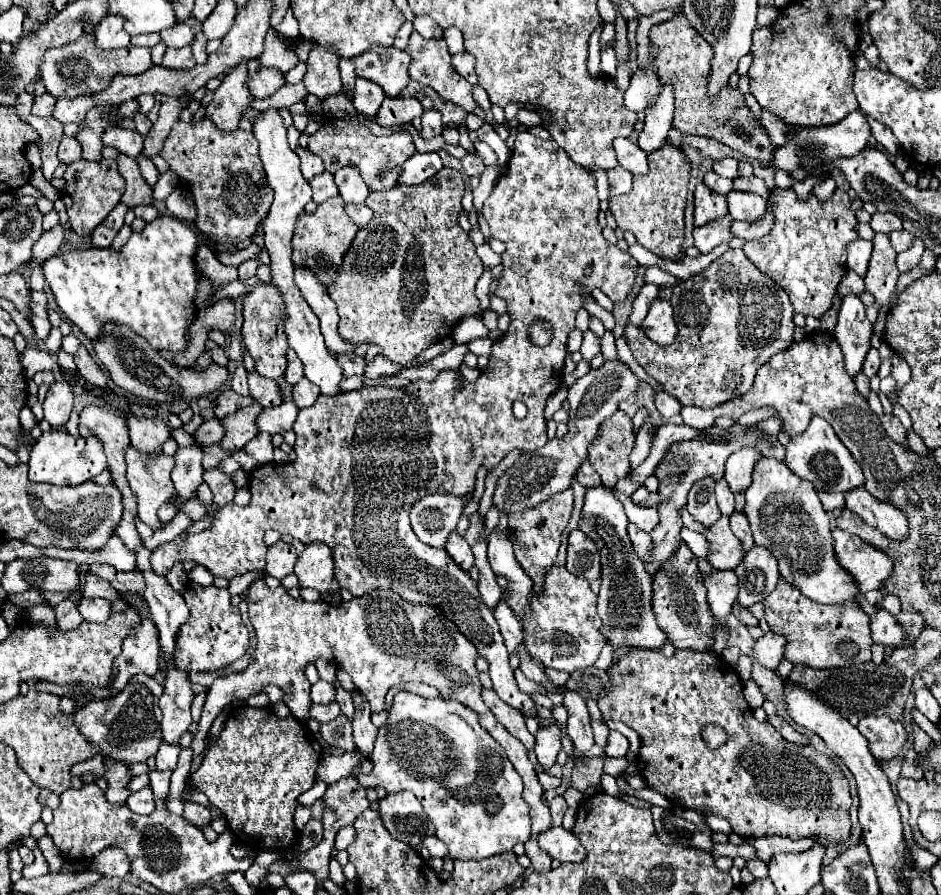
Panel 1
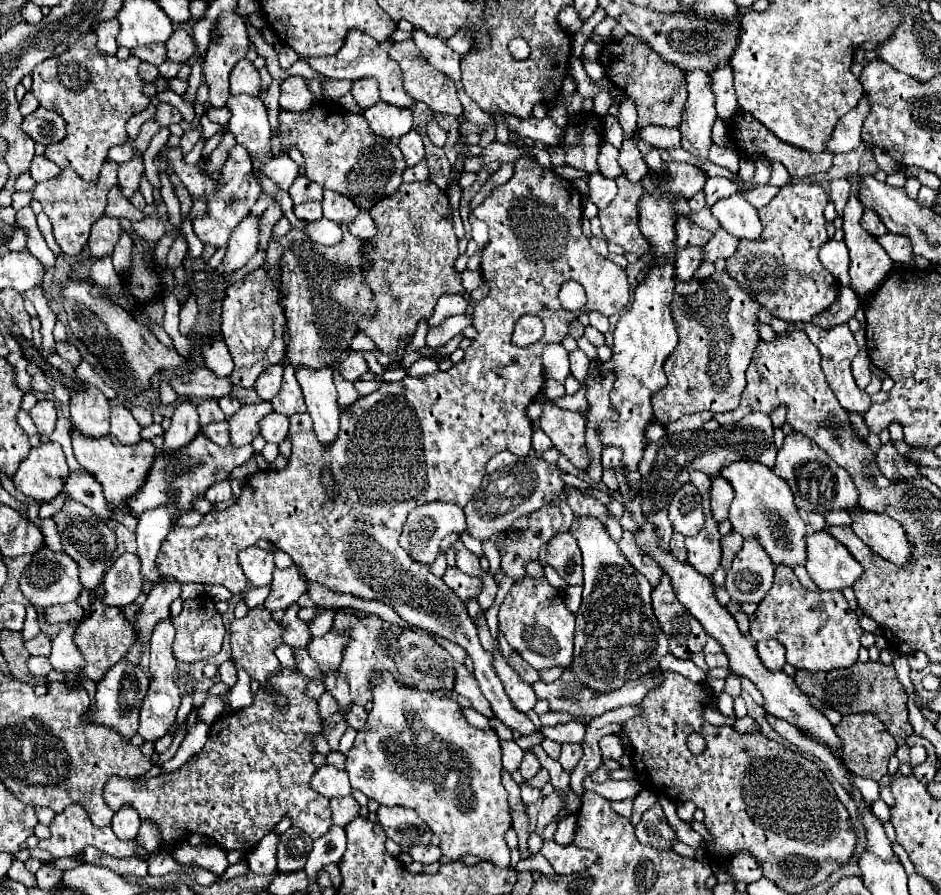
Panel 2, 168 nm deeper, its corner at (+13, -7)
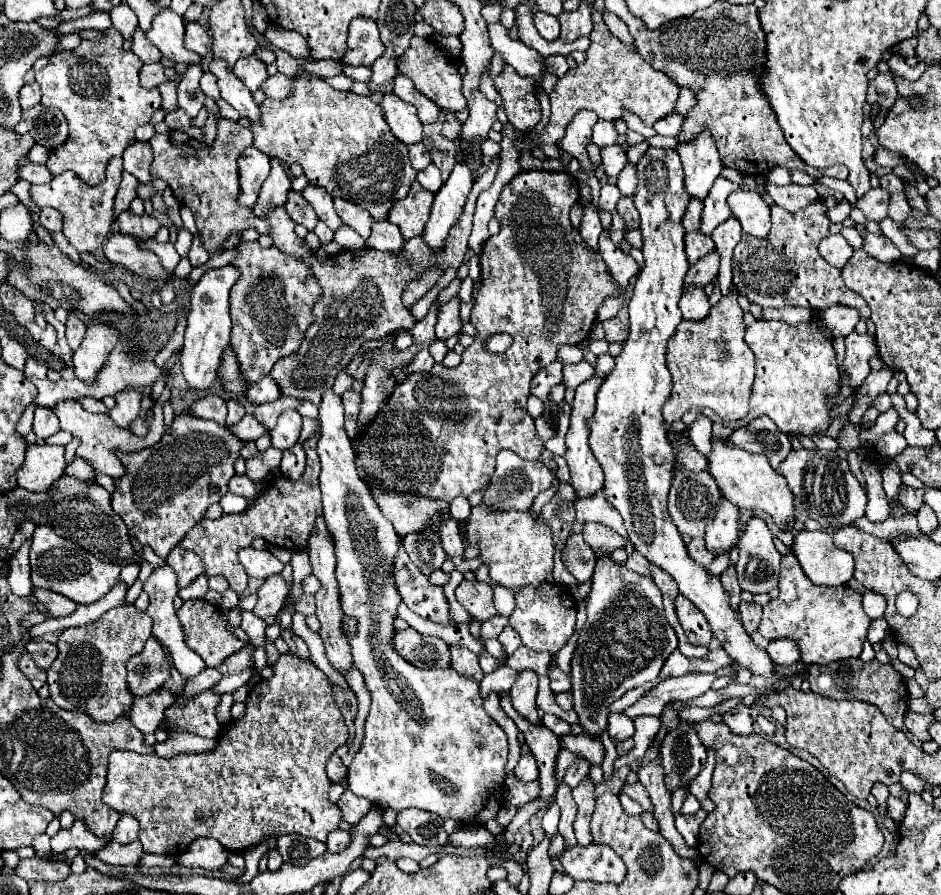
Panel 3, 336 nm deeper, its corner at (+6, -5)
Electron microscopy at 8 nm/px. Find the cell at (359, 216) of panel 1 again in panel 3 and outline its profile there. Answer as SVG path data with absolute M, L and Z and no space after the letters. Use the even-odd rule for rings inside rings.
M381 220L373 224L367 246L375 250L385 250L385 252L401 252L405 246L405 240L401 238L401 232L395 224L391 224L389 220Z

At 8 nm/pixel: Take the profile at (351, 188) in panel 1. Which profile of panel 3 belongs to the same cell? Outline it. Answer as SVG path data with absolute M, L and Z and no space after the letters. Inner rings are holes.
M335 198L335 210L339 212L339 216L343 218L343 222L347 226L351 226L359 236L363 236L365 240L369 238L371 234L371 224L373 224L373 218L367 210L343 200L343 198Z

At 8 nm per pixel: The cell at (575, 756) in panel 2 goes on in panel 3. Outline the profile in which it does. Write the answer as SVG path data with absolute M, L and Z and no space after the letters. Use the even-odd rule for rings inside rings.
M579 756L579 760L577 760L571 768L567 768L563 782L565 782L569 788L575 788L575 786L587 776L587 772L589 772L589 762L587 762L583 756Z

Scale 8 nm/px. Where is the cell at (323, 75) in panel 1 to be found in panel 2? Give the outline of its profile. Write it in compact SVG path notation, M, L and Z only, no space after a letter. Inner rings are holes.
M288 76L282 86L280 86L280 108L288 110L288 112L304 112L308 108L312 108L316 102L320 102L320 96L316 96L310 88L308 82L302 76Z

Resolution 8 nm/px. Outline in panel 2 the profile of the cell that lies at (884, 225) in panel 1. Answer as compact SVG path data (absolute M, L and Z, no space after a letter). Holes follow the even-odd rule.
M864 210L864 216L862 216L860 224L862 224L862 228L864 228L868 234L871 234L876 238L887 232L887 229L880 220L880 217L873 210Z

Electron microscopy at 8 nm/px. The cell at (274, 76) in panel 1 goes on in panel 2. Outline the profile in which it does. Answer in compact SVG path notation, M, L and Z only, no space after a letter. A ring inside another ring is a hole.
M248 58L240 60L230 74L230 92L232 94L250 94L260 96L260 72L252 66Z

